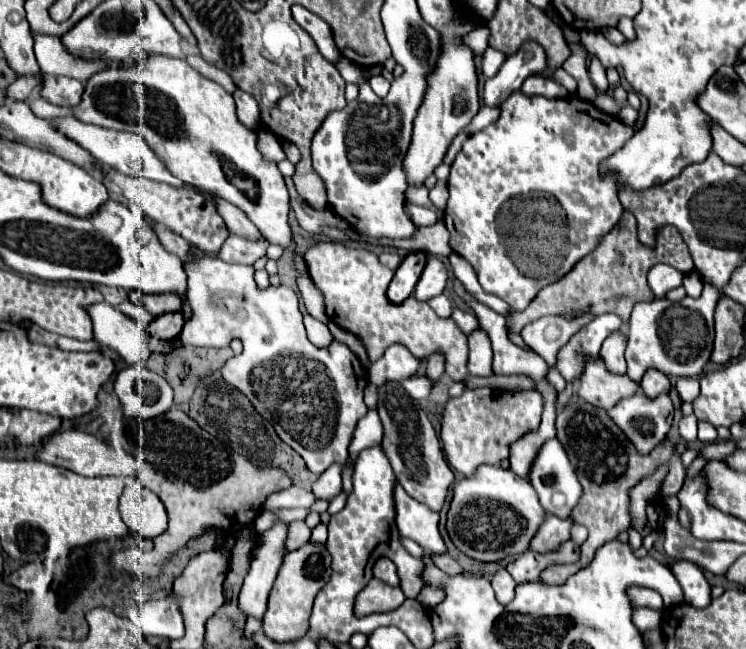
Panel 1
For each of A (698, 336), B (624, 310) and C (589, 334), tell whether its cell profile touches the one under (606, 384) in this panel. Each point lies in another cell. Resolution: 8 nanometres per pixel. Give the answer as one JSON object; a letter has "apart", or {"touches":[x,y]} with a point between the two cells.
{"A":{"touches":[631,377]},"B":"apart","C":{"touches":[584,364]}}

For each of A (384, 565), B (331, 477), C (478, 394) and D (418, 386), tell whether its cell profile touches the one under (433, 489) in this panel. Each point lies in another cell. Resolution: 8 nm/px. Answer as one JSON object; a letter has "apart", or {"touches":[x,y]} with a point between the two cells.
{"A":"apart","B":"apart","C":{"touches":[444,454]},"D":{"touches":[410,395]}}

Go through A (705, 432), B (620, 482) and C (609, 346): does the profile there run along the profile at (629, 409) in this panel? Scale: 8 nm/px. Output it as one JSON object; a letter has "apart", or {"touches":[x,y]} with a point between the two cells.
{"A":"apart","B":{"touches":[630,439]},"C":"apart"}

